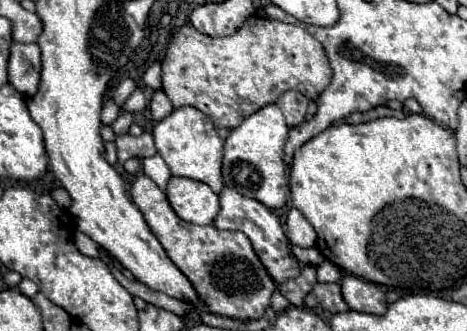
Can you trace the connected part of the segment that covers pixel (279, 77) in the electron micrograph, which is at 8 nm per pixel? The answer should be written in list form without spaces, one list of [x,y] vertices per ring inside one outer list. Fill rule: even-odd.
[[[250,16],[242,28],[224,38],[212,38],[184,24],[172,38],[162,60],[162,90],[174,104],[202,110],[214,124],[236,128],[244,118],[276,102],[286,90],[298,90],[316,100],[330,84],[332,70],[322,44],[304,28],[280,20]]]

